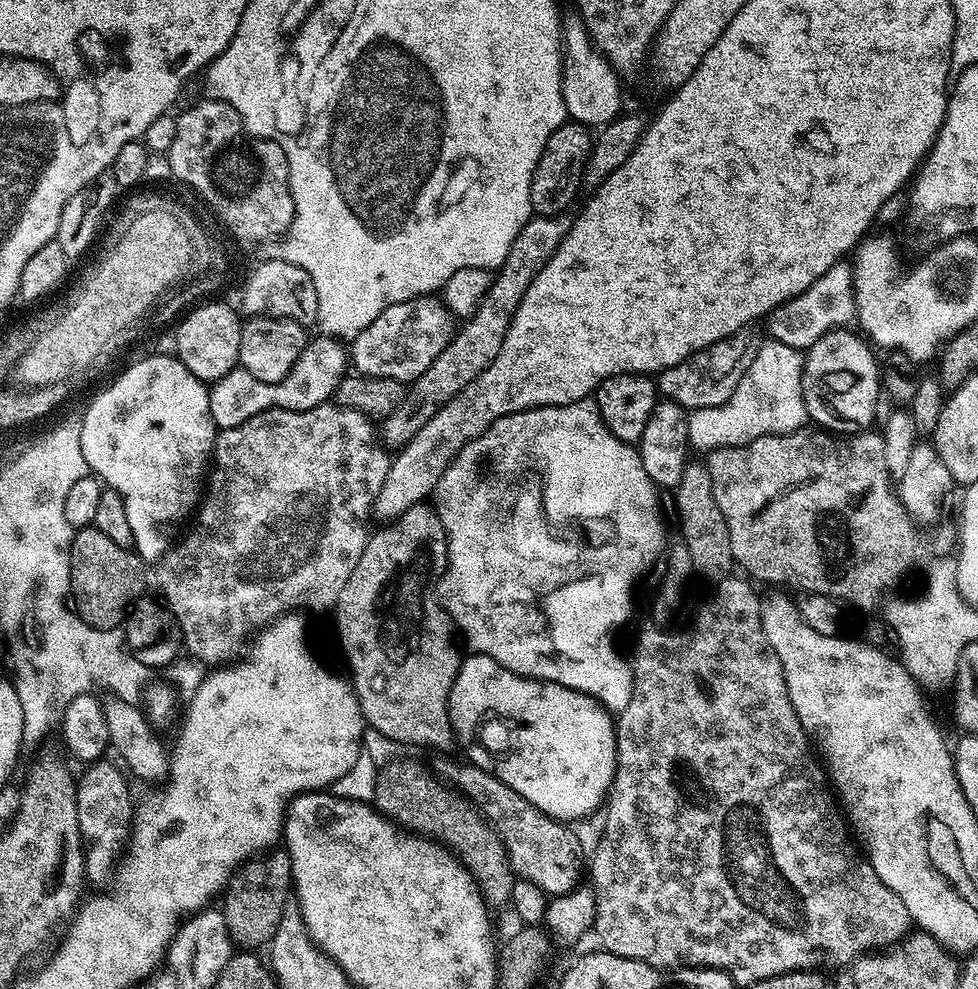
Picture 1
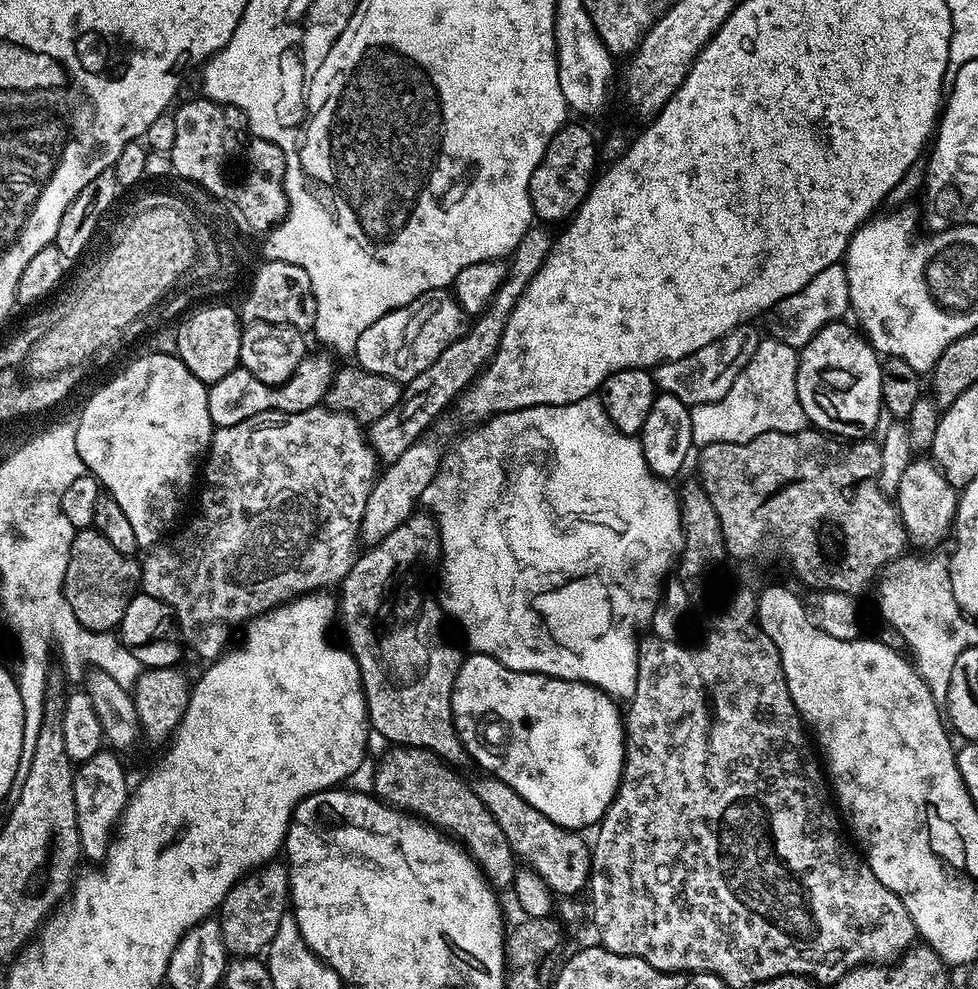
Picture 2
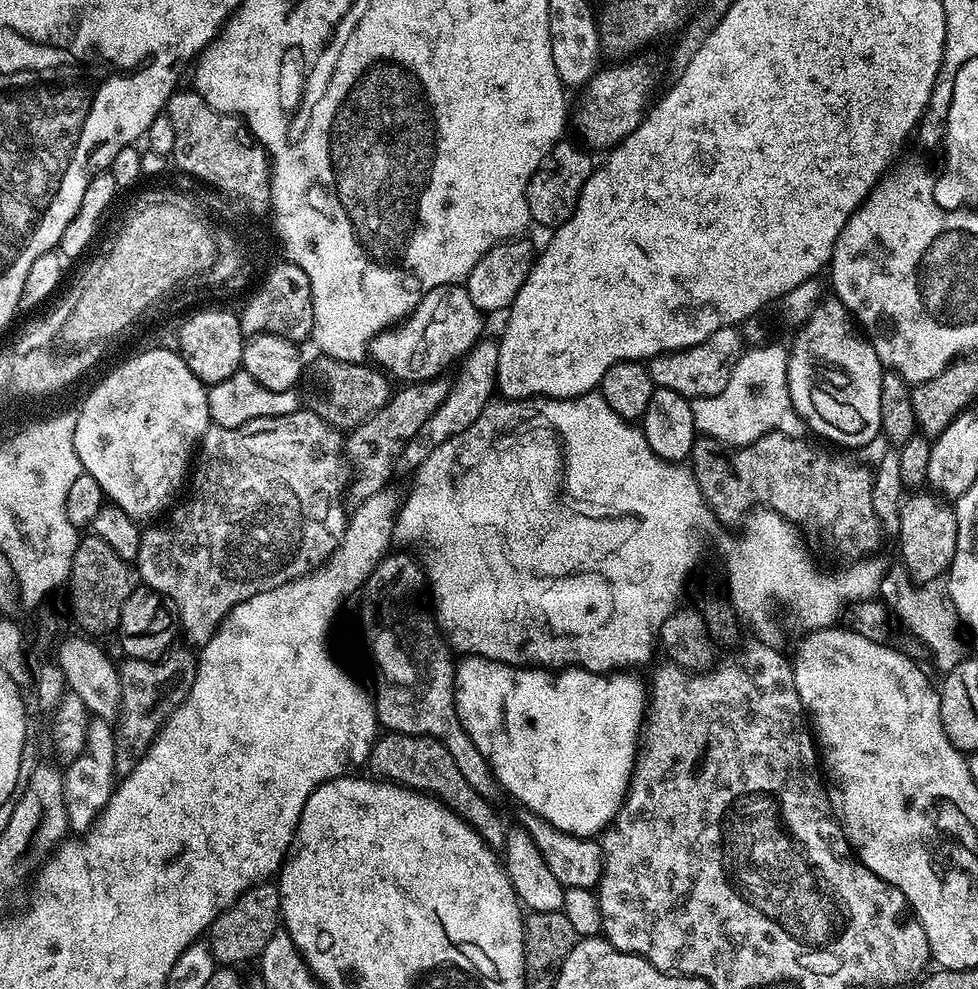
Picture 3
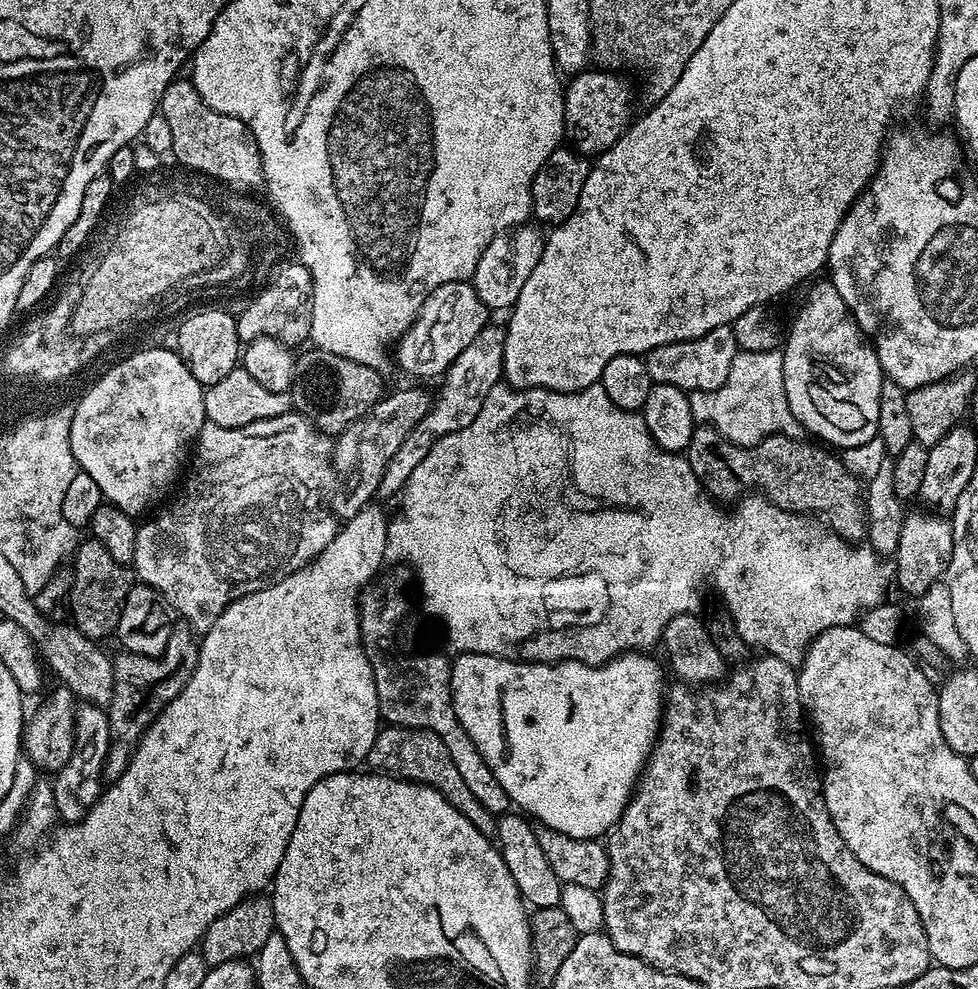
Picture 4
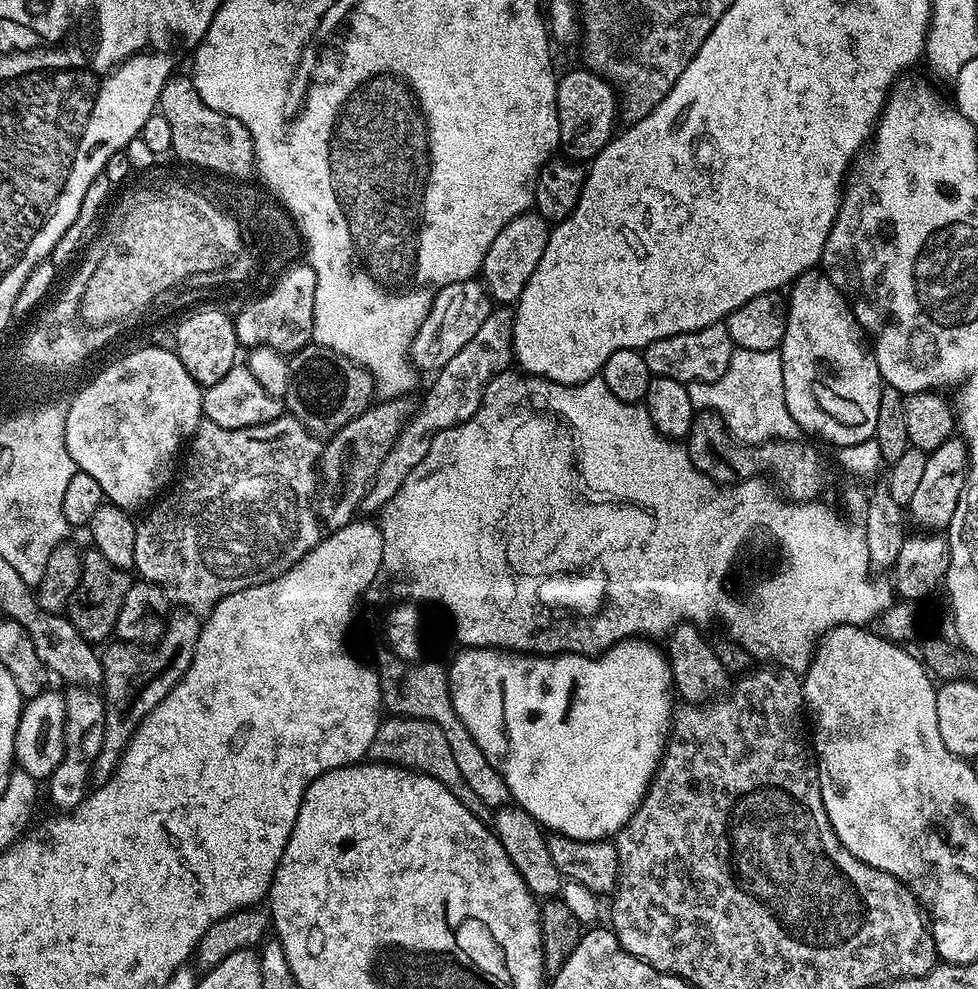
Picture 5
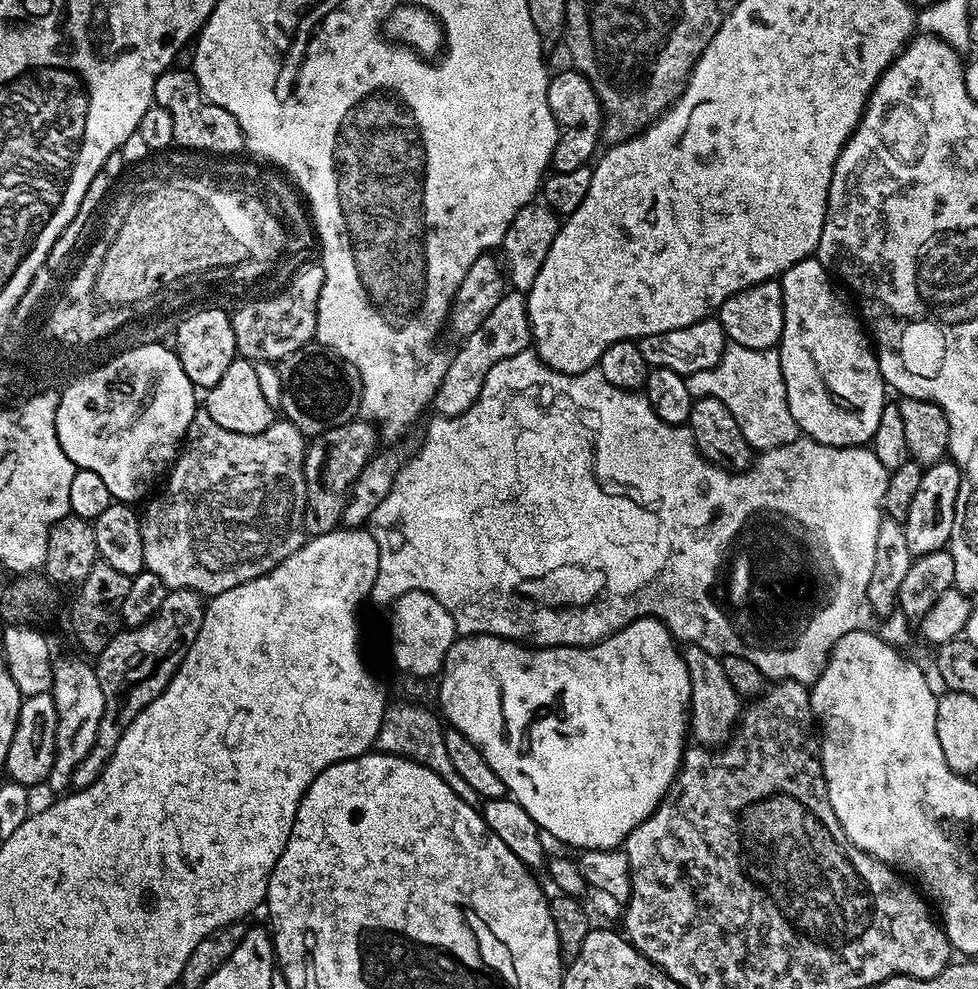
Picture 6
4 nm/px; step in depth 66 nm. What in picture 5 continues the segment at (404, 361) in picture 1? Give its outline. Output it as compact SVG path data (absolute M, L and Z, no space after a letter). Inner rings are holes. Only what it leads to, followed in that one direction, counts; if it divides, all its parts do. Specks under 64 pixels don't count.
M479 279L463 280L446 286L437 294L432 308L428 311L428 317L420 324L416 336L412 339L412 351L410 353L413 364L417 369L428 371L428 374L446 366L474 333L481 328L482 322L492 313L494 301L488 294L487 287Z

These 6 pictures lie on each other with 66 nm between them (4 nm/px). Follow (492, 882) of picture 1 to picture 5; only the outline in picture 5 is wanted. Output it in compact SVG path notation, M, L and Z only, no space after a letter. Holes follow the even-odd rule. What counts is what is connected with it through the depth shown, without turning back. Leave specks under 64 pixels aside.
M389 715L381 719L378 730L374 734L374 742L370 742L368 756L373 761L382 764L394 764L398 768L410 768L414 772L421 772L438 782L442 782L470 810L470 814L481 818L489 815L490 809L470 786L462 778L462 773L458 771L458 766L454 762L454 754L450 754L450 742L446 742L446 734L433 720L423 720L422 718L410 718L409 716Z

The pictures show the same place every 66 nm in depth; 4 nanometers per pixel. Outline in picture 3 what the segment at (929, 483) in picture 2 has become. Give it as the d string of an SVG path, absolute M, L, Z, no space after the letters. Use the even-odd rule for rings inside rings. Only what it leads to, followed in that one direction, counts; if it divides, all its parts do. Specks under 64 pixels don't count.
M922 490L913 491L916 492L913 496L912 493L905 495L900 501L899 559L908 568L913 580L923 582L947 573L948 565L954 558L958 526L956 509L947 499L941 498L932 490L918 491Z

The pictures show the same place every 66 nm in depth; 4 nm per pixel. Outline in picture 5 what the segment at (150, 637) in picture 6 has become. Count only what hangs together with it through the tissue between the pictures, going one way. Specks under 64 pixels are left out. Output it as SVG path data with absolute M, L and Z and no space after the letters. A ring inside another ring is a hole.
M180 606L169 615L164 635L151 646L115 642L116 644L109 643L108 649L103 649L104 737L102 750L98 750L98 758L94 758L94 766L88 778L92 788L106 786L130 738L136 733L136 727L151 714L158 702L162 702L162 698L166 698L166 694L170 694L170 690L174 690L174 686L186 674L198 646L201 623L201 617L197 613Z

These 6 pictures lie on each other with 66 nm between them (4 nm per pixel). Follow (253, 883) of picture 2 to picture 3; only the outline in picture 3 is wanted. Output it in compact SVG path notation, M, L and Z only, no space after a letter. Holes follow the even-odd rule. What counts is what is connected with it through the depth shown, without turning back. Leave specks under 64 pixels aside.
M261 882L252 885L251 888L247 888L225 912L221 912L207 933L206 942L212 947L212 953L217 965L240 966L236 964L244 964L247 960L255 961L260 957L262 950L266 950L266 942L270 942L270 938L278 931L281 924L279 887L272 882Z

